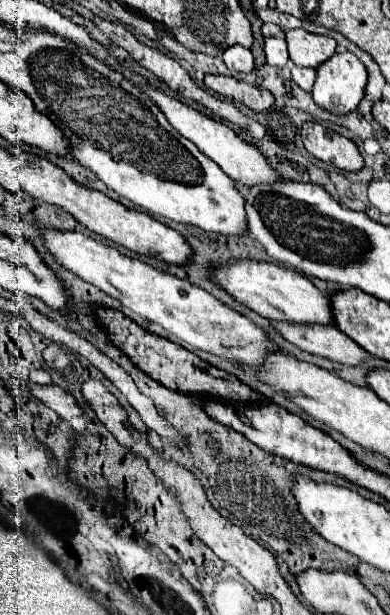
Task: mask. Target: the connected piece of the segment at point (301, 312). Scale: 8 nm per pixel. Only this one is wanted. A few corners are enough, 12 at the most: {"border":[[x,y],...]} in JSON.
{"border":[[254,259],[210,271],[266,319],[332,323],[330,297],[298,271]]}

